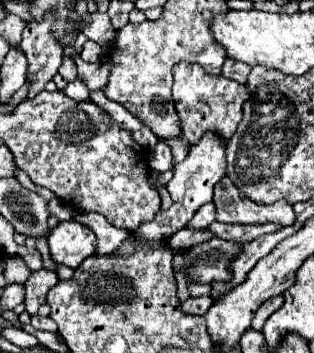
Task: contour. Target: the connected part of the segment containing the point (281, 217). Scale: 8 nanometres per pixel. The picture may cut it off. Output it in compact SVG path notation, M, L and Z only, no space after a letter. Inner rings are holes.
M223 177L215 185L213 203L217 207L219 223L295 223L295 211L285 199L273 205L257 205L241 195L229 177Z

